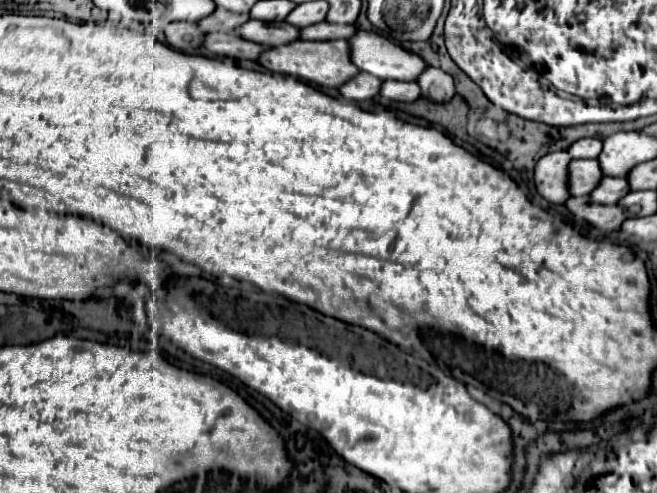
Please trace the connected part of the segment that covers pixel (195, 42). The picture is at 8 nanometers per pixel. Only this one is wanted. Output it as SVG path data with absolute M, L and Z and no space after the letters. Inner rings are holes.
M170 23L164 29L164 35L170 47L184 53L196 53L202 49L202 39L206 33L198 23Z

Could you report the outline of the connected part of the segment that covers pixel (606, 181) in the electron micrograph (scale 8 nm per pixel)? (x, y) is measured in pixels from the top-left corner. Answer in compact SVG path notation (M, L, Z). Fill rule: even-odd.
M604 177L602 183L590 193L590 197L596 203L606 203L606 205L614 205L618 203L624 195L630 193L630 185L628 179L620 179L620 177Z

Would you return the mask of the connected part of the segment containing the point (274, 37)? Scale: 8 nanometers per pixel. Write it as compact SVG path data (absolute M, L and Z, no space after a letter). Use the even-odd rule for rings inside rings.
M246 21L240 29L238 35L244 39L250 39L254 43L262 43L266 47L278 47L278 45L288 45L294 43L300 37L300 29L282 21L282 23L264 23L264 21Z

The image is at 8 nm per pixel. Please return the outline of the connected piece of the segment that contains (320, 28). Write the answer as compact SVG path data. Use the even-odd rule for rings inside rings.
M316 23L302 29L302 40L330 41L336 39L350 39L358 29L356 25L336 25L336 23Z

